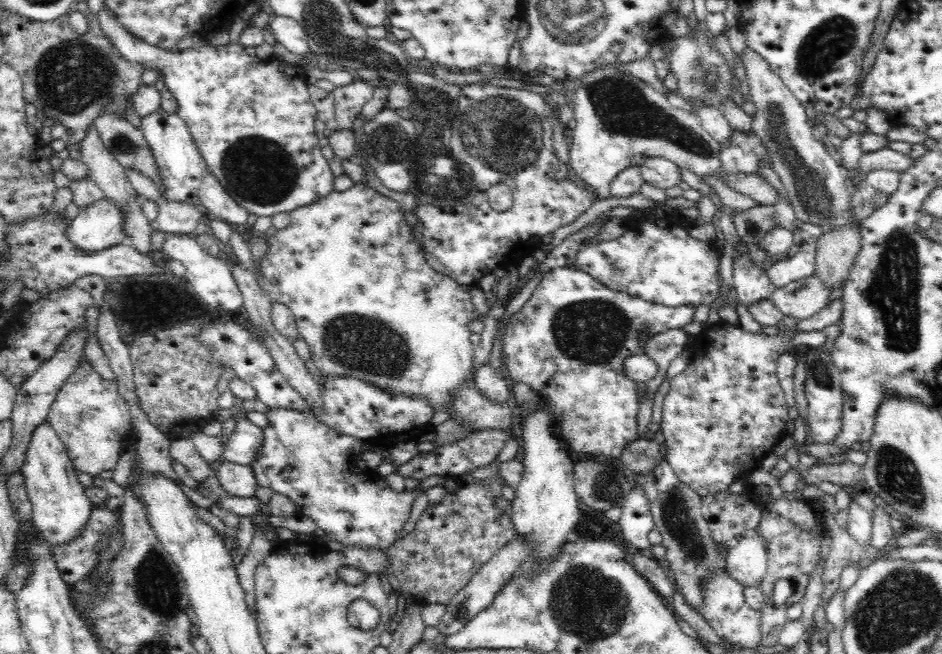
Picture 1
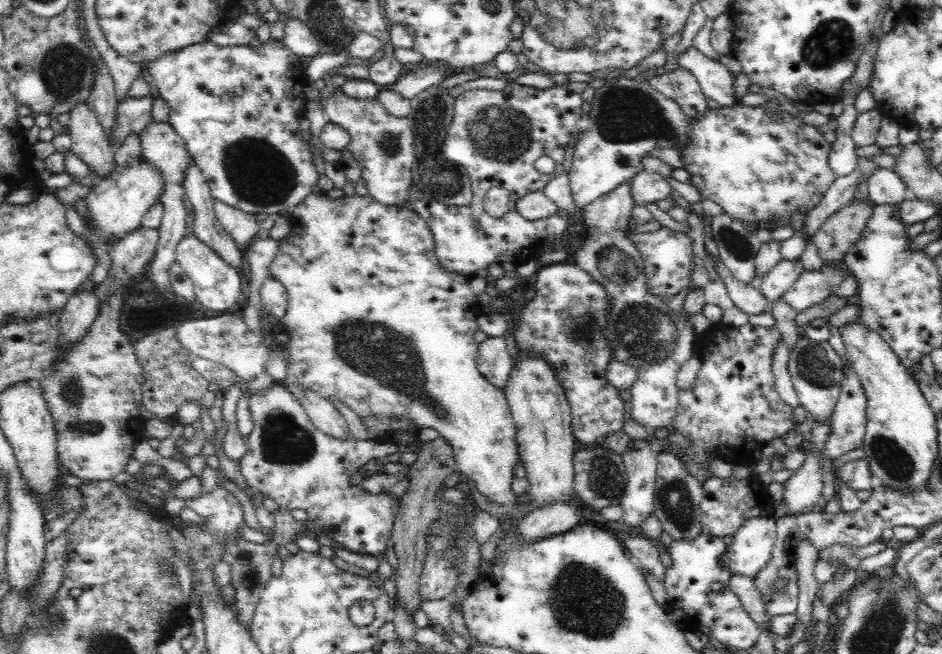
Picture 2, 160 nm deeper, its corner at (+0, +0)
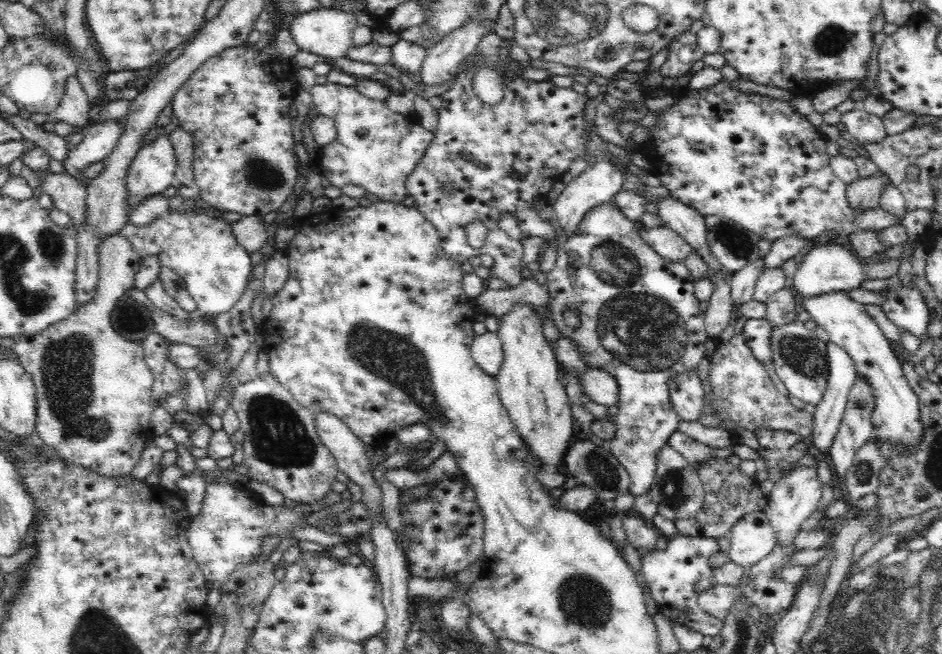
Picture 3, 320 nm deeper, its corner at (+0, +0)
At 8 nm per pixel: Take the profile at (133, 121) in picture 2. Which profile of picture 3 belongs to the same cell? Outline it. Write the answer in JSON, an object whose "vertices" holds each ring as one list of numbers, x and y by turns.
{"vertices":[[124,117,120,122,104,122,82,130,84,139,77,146,69,148,62,162,62,172,76,177,86,167,104,161,116,147,126,122,127,119]]}

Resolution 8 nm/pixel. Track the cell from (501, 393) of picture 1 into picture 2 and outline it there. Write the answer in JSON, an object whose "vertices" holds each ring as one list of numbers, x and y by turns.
{"vertices":[[504,336,486,337,478,343,476,363,488,382,498,388,504,388,513,366]]}

